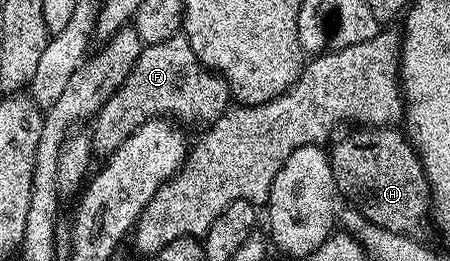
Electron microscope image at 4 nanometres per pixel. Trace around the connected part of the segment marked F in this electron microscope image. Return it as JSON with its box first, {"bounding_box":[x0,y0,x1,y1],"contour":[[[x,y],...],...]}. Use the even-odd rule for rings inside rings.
{"bounding_box":[90,35,229,155],"contour":[[[177,35],[162,43],[141,48],[126,79],[94,114],[90,144],[97,154],[100,152],[101,155],[107,155],[113,153],[144,121],[164,119],[171,115],[180,123],[211,123],[221,117],[229,105],[228,82],[200,62],[187,36]]]}

